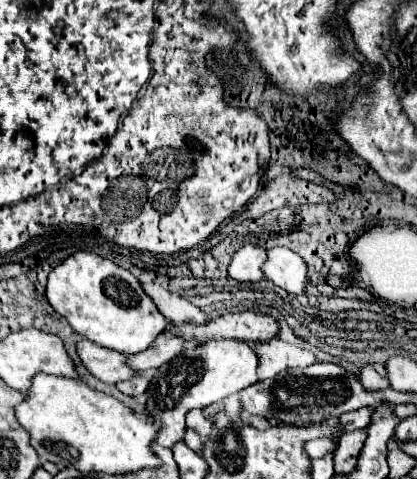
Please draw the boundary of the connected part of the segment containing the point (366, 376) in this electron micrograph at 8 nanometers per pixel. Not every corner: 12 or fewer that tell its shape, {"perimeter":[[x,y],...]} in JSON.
{"perimeter":[[371,364],[363,366],[361,382],[367,390],[389,386]]}

